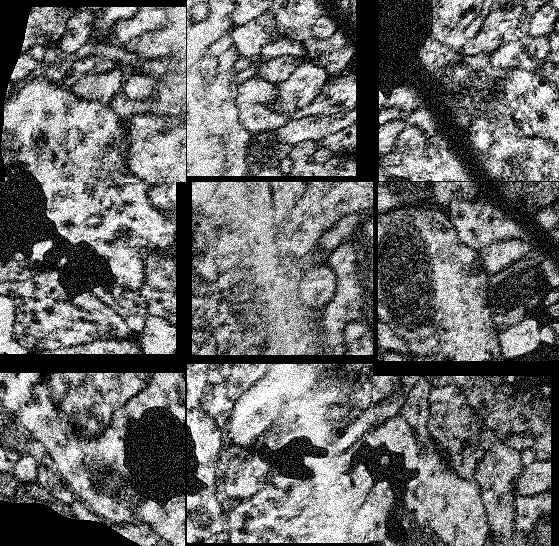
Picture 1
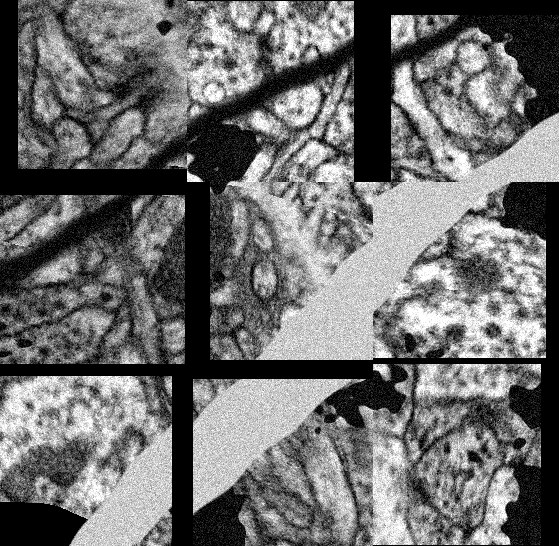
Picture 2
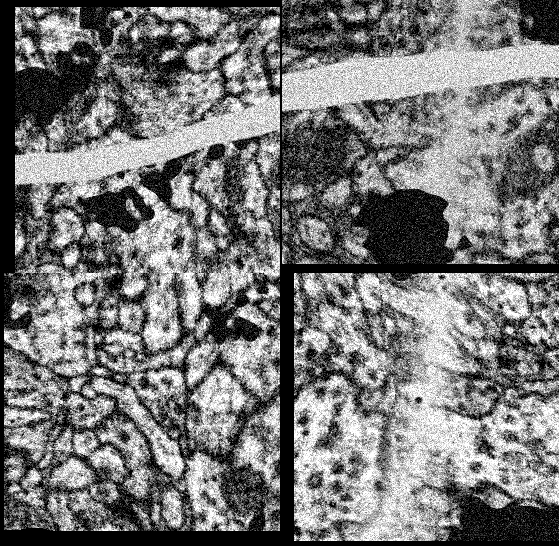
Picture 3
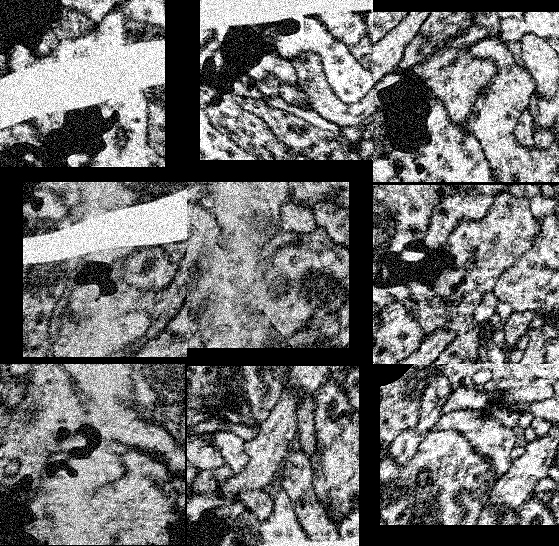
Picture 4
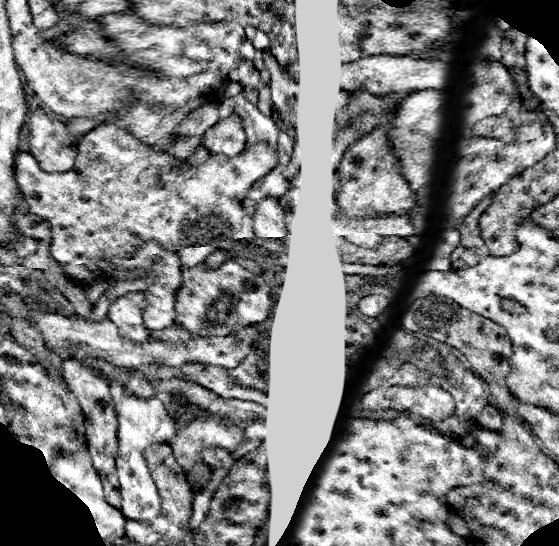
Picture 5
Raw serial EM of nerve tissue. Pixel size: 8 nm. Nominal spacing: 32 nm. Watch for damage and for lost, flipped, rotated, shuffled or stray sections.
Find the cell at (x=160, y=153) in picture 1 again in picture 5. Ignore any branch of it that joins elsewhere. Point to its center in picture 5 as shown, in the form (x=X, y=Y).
(x=369, y=190)

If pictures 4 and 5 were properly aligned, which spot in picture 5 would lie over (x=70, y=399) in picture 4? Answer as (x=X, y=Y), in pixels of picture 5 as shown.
(x=35, y=83)

